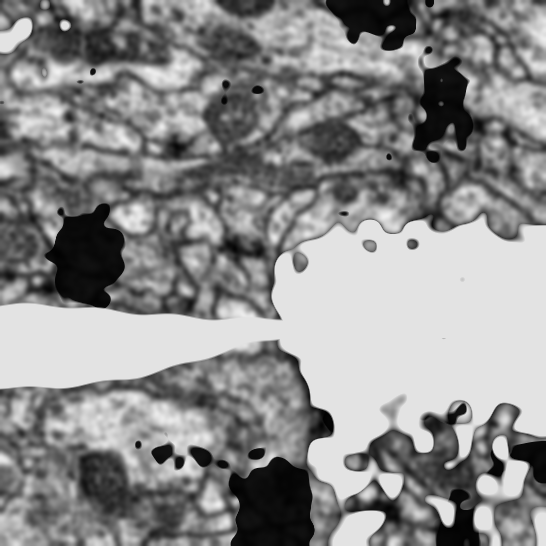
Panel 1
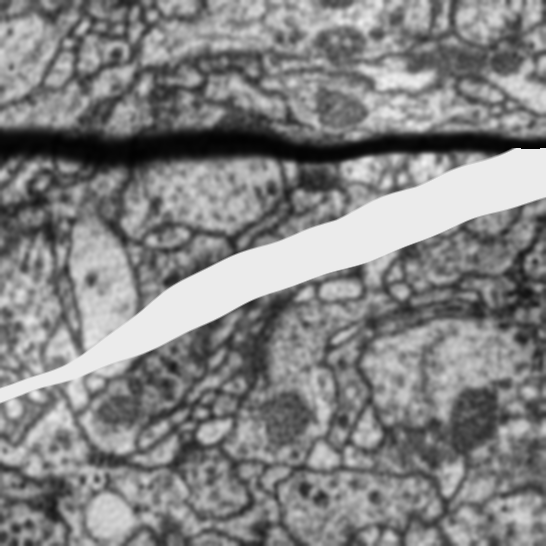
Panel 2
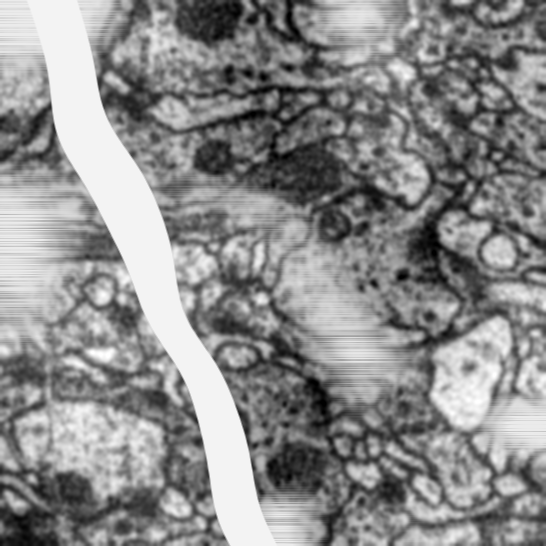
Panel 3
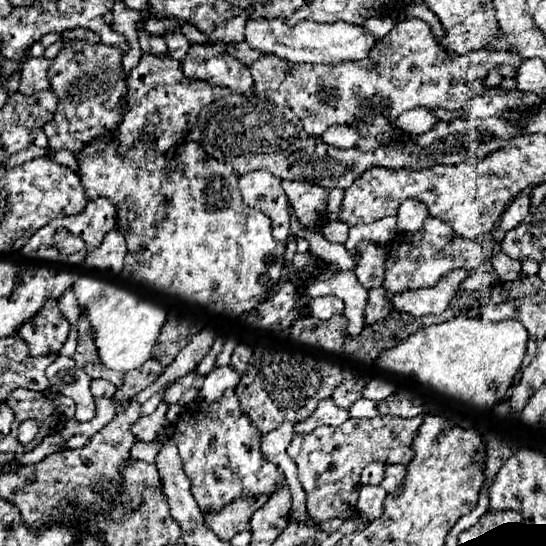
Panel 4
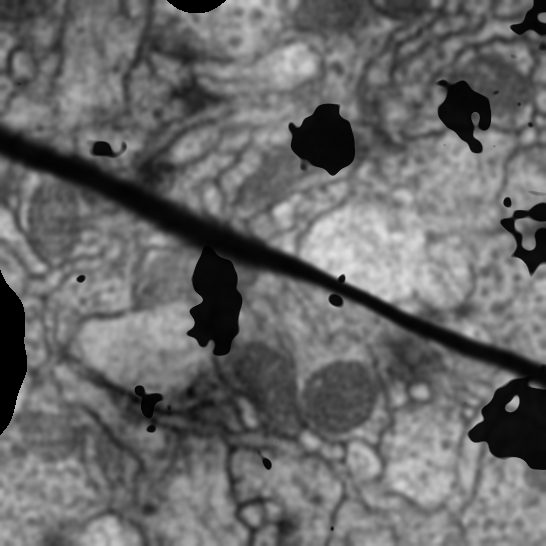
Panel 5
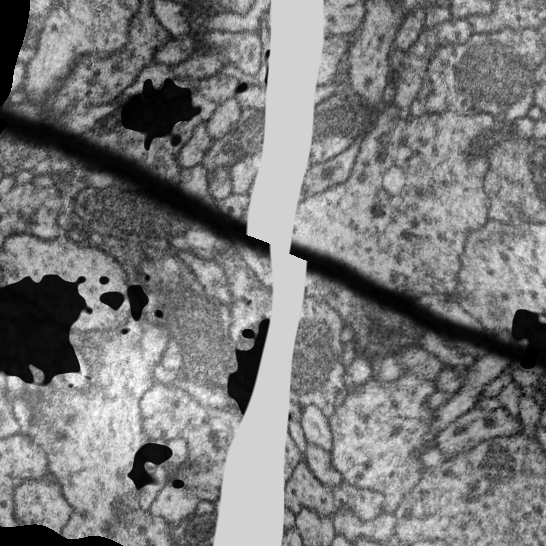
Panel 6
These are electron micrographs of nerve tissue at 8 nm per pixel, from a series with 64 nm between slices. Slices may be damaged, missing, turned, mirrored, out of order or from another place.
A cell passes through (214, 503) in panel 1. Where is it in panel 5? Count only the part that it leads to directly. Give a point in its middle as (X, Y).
(245, 410)

